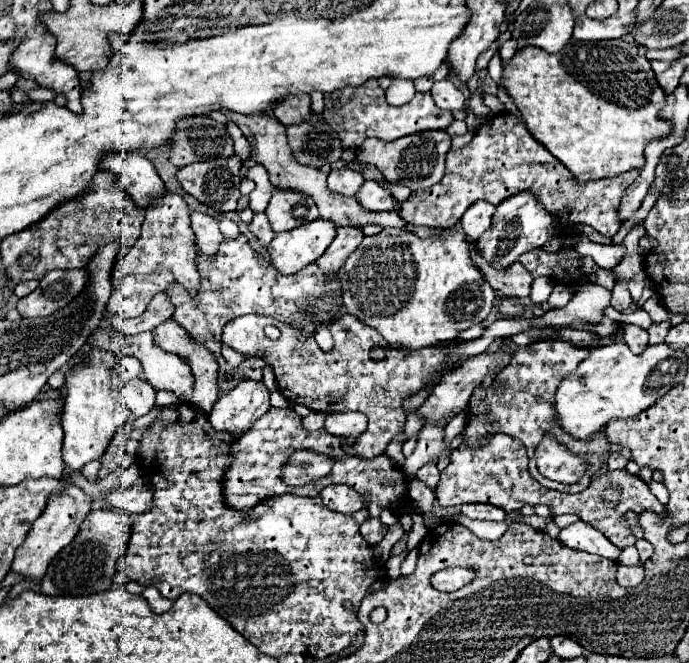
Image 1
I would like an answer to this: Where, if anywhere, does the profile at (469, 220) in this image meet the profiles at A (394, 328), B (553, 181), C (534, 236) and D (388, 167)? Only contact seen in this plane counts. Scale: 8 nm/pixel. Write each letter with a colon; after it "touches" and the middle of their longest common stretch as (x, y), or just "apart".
A: touches (465, 233)
B: touches (472, 203)
C: touches (488, 227)
D: apart

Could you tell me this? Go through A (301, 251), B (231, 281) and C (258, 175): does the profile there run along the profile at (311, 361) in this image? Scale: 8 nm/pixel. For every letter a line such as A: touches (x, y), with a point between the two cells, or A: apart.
A: apart
B: touches (266, 316)
C: apart

